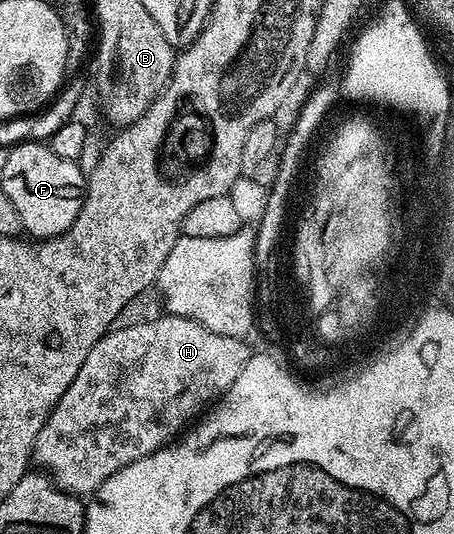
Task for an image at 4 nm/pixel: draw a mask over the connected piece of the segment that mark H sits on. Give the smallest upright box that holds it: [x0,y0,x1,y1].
[31,316,251,495]

